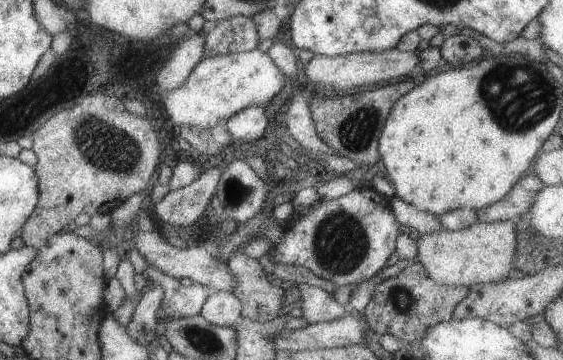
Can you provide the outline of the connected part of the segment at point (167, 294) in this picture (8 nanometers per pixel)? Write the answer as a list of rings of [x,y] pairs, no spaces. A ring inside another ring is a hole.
[[[148,265],[144,271],[144,276],[149,283],[158,284],[163,288],[161,298],[161,308],[164,312],[164,319],[171,317],[191,317],[198,315],[206,297],[210,296],[205,291],[204,286],[193,283],[183,286],[178,279],[169,277]]]

